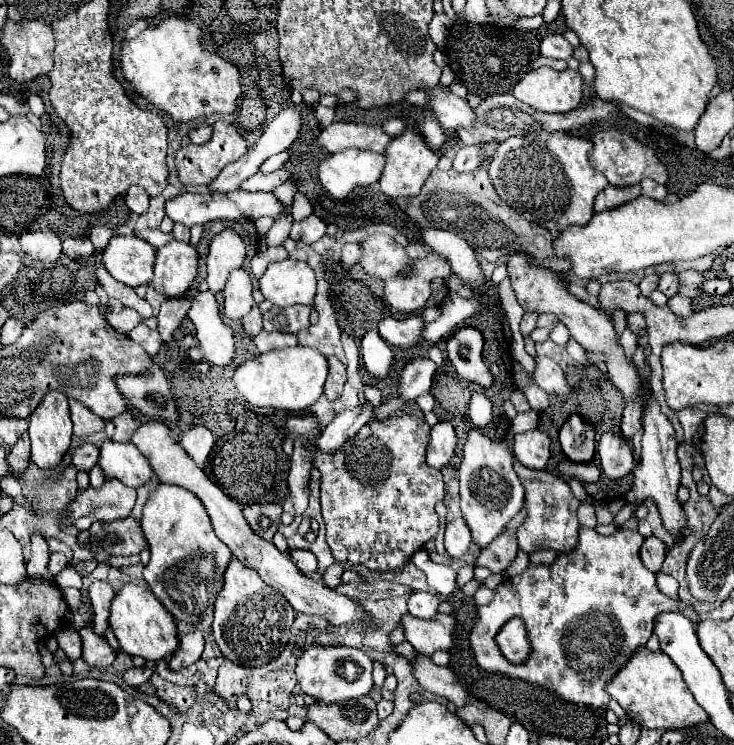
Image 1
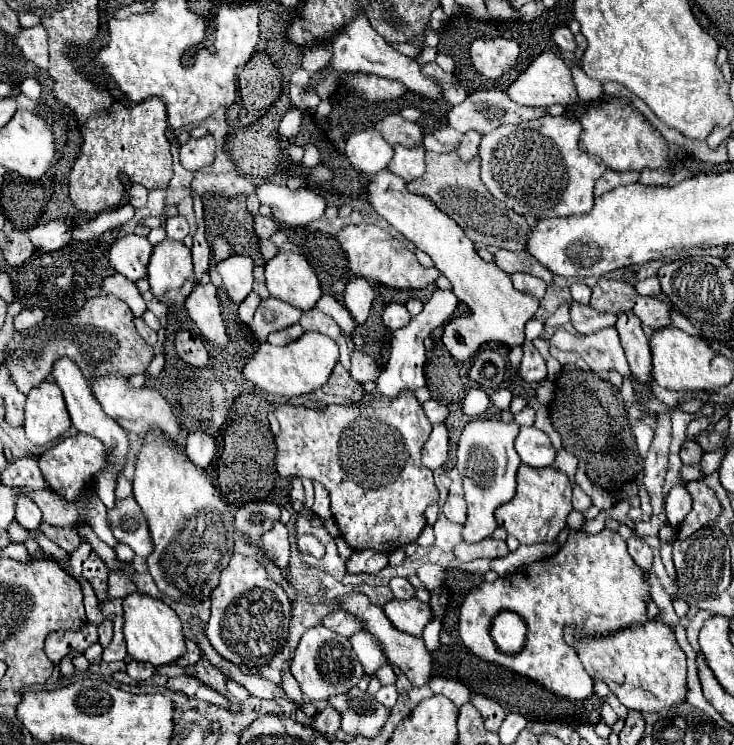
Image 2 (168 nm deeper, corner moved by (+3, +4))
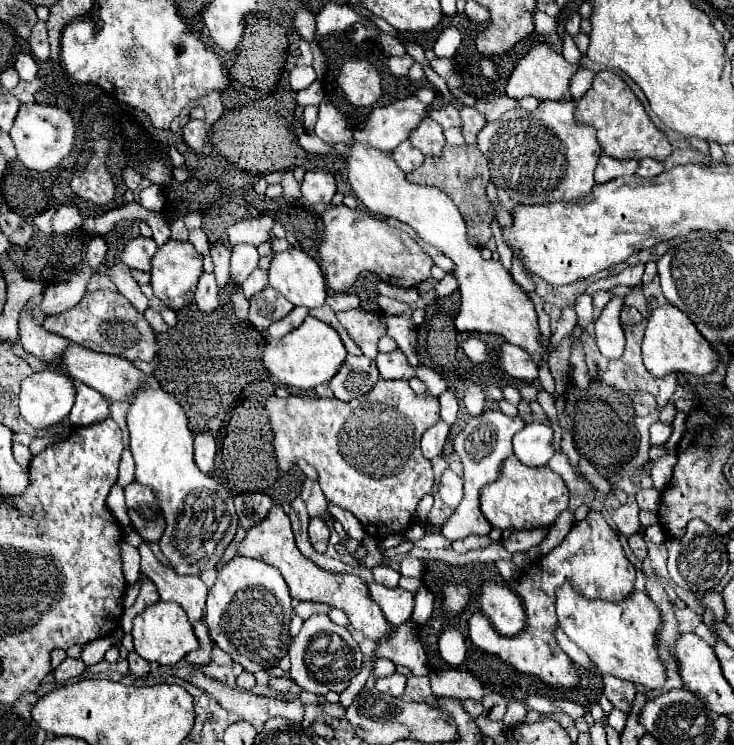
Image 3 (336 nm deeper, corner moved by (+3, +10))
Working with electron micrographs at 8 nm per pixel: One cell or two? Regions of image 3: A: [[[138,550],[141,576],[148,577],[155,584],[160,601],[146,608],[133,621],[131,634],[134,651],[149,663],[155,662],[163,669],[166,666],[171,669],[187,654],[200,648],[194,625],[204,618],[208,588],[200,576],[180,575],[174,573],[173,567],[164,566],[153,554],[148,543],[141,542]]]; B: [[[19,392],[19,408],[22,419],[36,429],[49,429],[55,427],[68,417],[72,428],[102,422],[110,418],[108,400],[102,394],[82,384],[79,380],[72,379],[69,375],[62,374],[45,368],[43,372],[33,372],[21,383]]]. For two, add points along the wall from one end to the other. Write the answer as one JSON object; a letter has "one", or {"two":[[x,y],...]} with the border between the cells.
{"A":{"two":[[160,601],[175,601],[184,610],[188,620],[193,625]]},"B":{"two":[[73,379],[72,383],[75,389],[74,403],[68,416]]}}

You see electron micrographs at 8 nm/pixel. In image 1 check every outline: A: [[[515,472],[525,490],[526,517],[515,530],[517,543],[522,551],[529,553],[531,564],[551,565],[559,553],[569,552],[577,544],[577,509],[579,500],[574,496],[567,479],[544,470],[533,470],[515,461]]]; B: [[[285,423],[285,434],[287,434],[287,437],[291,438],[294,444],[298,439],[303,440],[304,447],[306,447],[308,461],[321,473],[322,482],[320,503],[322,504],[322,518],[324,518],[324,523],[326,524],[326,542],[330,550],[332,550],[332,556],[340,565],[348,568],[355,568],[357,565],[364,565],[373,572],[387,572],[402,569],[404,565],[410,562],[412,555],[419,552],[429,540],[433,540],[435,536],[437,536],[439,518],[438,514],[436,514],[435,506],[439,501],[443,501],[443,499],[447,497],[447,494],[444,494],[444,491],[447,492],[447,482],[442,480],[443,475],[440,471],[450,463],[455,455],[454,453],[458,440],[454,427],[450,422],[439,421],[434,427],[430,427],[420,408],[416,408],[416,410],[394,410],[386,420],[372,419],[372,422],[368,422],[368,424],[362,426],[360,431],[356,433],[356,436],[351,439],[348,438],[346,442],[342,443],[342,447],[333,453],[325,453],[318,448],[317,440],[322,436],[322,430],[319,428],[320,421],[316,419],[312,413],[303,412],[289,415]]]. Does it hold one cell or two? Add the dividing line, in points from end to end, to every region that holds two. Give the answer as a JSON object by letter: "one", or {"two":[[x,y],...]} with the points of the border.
{"A":{"two":[[529,553],[548,547],[558,553]]},"B":{"two":[[431,427],[424,459],[431,467],[439,471]]}}

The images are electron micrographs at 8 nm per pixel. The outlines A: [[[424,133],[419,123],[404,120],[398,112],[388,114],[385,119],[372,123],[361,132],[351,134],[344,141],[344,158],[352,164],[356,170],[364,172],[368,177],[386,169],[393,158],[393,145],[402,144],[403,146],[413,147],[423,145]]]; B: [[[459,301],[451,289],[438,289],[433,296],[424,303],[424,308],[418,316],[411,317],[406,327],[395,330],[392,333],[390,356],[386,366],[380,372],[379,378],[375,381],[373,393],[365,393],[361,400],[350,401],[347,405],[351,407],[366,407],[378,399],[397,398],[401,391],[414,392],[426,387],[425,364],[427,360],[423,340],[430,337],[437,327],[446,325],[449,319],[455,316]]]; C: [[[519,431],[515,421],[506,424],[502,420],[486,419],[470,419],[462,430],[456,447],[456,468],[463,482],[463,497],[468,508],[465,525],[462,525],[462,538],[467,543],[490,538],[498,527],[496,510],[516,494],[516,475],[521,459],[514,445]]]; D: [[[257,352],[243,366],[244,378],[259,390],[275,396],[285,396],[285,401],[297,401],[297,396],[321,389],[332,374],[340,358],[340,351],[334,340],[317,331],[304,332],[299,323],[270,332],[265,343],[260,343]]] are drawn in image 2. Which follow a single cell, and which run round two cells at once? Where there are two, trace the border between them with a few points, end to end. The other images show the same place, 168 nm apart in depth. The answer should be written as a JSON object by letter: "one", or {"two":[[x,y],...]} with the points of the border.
{"A":{"two":[[370,126],[381,135],[391,146]]},"B":"one","C":"one","D":{"two":[[304,333],[285,345],[273,345],[266,342]]}}

